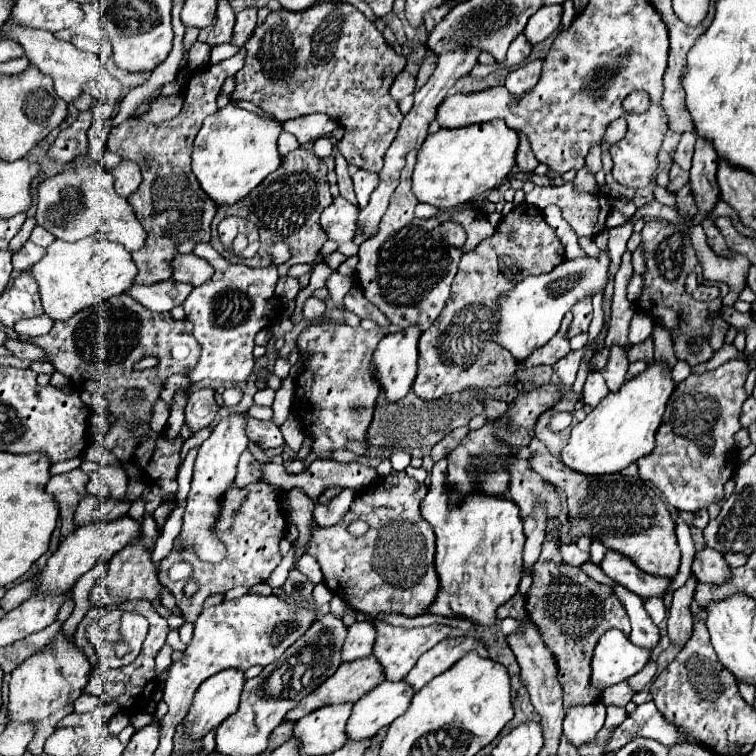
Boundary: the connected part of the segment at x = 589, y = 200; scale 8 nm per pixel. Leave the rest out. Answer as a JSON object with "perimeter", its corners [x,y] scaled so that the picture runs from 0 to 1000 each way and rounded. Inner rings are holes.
{"perimeter":[[[745,242],[742,247],[708,247],[697,258],[697,269],[713,276],[737,271],[763,313],[779,316],[798,306],[800,290],[808,279],[808,269],[800,255],[769,255],[761,253],[758,242]]]}

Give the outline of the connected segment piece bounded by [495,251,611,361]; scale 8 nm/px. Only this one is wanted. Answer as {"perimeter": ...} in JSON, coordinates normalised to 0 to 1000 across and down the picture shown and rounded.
{"perimeter":[[[798,332],[792,343],[769,340],[761,345],[745,345],[729,361],[697,366],[671,388],[660,390],[657,396],[660,425],[655,435],[655,454],[676,464],[676,470],[684,478],[692,478],[694,472],[700,472],[708,462],[718,459],[739,438],[745,417],[761,403],[761,398],[771,396],[771,390],[776,388],[787,390],[792,382],[803,377],[806,348],[808,343]]]}

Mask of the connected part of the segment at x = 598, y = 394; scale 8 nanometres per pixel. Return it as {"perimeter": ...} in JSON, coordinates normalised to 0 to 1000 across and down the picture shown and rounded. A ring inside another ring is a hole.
{"perimeter":[[[783,492],[782,500],[774,504],[770,530],[787,540],[804,520],[806,515],[795,493]]]}

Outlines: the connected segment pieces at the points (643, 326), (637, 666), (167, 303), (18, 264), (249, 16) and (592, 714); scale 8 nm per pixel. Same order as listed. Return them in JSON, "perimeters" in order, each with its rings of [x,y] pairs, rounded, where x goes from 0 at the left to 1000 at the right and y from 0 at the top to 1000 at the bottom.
{"perimeters":[[[[848,417],[845,422],[837,422],[835,427],[835,438],[832,438],[832,451],[837,456],[845,456],[851,451],[856,451],[864,440],[864,425],[856,417]]],[[[806,832],[795,840],[784,861],[782,906],[800,914],[813,903],[829,901],[853,882],[858,869],[861,861],[840,856],[821,835]]],[[[221,369],[200,380],[173,380],[171,385],[176,396],[189,401],[200,411],[226,411],[229,406],[242,403],[247,390],[255,385],[255,377]]],[[[36,319],[25,335],[16,337],[17,356],[22,358],[33,358],[33,356],[41,356],[54,340],[60,337],[60,329]]],[[[329,9],[329,12],[319,15],[313,20],[313,30],[311,30],[311,52],[308,52],[308,60],[316,60],[316,62],[324,60],[337,36],[340,36],[340,12],[337,9]]],[[[779,930],[779,933],[761,933],[750,938],[745,954],[745,970],[761,988],[769,988],[787,978],[790,967],[798,962],[800,954],[800,933],[798,930]]]]}

